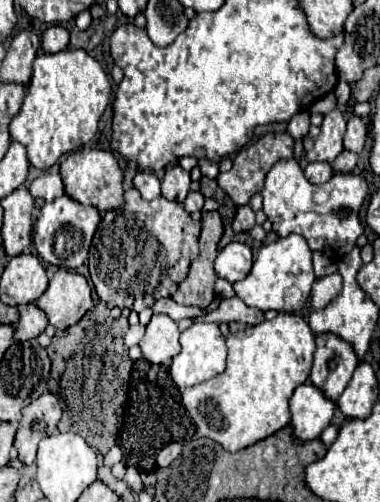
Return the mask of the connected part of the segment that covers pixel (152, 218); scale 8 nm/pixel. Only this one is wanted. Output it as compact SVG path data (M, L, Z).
M136 187L128 189L124 193L124 207L118 211L108 211L104 213L104 217L98 223L90 253L88 253L88 267L90 267L90 277L94 283L94 289L98 293L98 297L108 303L110 307L118 305L124 307L126 297L134 297L138 293L142 295L154 295L156 287L162 281L162 275L166 273L166 287L172 285L172 293L176 289L176 285L188 275L192 261L199 254L198 239L201 232L200 221L194 221L182 205L172 203L164 197L154 199L154 201L144 201L140 197L140 191L136 191Z

